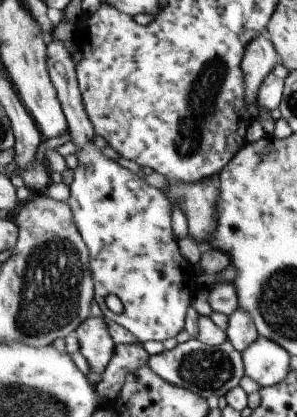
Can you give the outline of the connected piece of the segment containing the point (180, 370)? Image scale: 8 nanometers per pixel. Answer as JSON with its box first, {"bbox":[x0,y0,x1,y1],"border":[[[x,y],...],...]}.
{"bbox":[148,339,245,399],"border":[[[189,339],[181,343],[175,349],[164,350],[155,354],[148,361],[151,369],[173,385],[193,390],[197,395],[209,399],[209,397],[226,397],[226,395],[239,385],[239,381],[245,377],[243,356],[229,339],[219,346],[205,345],[199,339]]]}

